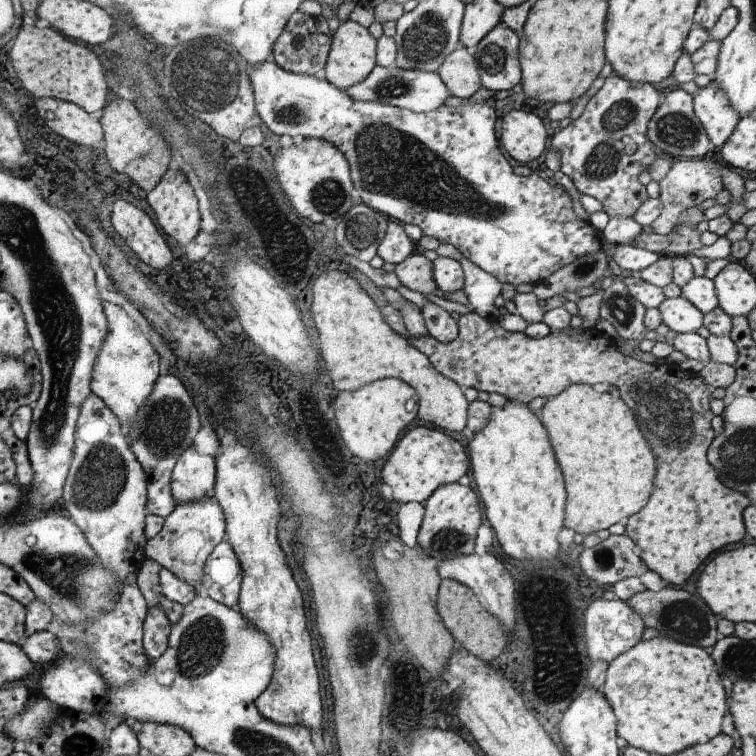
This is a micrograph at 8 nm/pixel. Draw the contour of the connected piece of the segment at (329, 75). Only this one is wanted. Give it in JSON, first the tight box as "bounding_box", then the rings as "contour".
{"bounding_box":[324,21,376,90],"contour":[[[354,21],[339,24],[336,33],[332,35],[331,47],[324,67],[324,79],[340,90],[362,82],[376,66],[376,40],[372,34]]]}

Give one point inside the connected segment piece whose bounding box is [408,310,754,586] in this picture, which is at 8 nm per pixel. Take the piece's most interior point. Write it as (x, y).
(691, 514)

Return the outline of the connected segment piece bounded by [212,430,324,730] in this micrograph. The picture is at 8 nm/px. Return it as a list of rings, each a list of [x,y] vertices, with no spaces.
[[[218,430],[220,444],[214,457],[218,475],[212,496],[226,512],[225,540],[231,543],[243,566],[242,592],[238,610],[252,624],[264,630],[276,646],[275,674],[268,688],[256,698],[256,709],[264,718],[280,726],[308,726],[310,730],[322,728],[322,696],[316,660],[312,656],[312,638],[306,630],[306,614],[302,594],[286,564],[284,552],[278,542],[276,526],[280,518],[280,504],[276,502],[276,488],[270,472],[236,440],[232,432]]]

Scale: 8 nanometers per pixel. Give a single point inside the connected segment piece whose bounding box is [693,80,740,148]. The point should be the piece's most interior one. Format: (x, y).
(719, 119)

